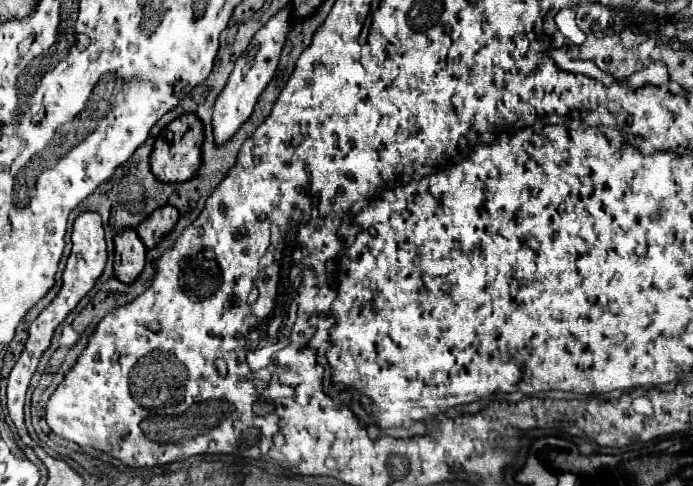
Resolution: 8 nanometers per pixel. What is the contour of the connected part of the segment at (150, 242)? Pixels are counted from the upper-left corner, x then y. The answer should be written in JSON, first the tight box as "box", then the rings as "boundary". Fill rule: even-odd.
{"box":[138,205,178,249],"boundary":[[[164,205],[160,209],[156,209],[152,215],[148,215],[138,227],[138,235],[144,241],[144,245],[148,249],[152,249],[178,221],[178,209],[172,205]]]}

